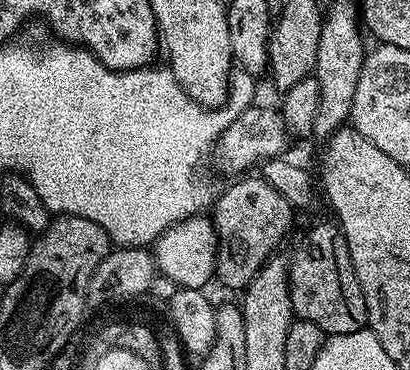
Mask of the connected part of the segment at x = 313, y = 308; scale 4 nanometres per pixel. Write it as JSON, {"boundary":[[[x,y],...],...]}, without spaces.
{"boundary":[[[330,223],[316,224],[289,260],[290,300],[294,314],[320,325],[327,336],[356,333],[367,326],[364,293],[353,271],[348,241],[342,228]]]}

